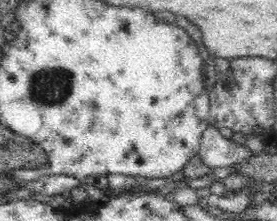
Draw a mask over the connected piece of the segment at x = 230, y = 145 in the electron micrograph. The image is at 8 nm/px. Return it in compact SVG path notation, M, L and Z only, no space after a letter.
M209 125L201 139L199 156L210 169L213 169L214 167L230 168L251 159L254 154L247 145L239 145L233 139L223 137L217 128Z

